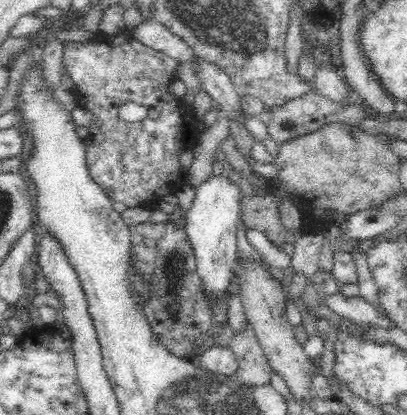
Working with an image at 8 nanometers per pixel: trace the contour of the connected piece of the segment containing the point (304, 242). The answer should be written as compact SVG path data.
M318 231L297 235L291 255L293 271L299 271L308 278L318 269L318 257L324 239L323 233Z

